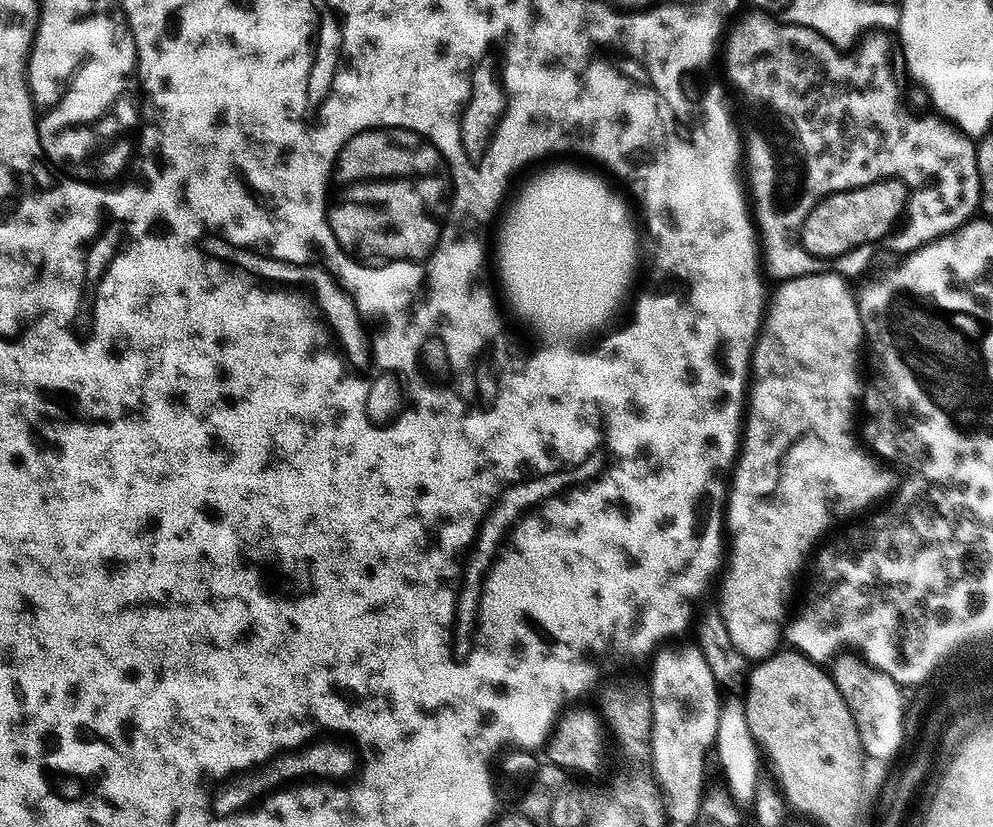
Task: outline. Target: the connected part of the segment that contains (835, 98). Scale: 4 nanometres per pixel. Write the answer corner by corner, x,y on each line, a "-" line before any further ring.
745,11
739,17
741,20
737,19
727,29
726,39
722,44
724,68
728,71
729,78
745,92
749,101
768,100
768,104
776,108
776,116
784,116
784,132
788,132
788,136
796,136
796,140
800,140
802,144
806,142
804,160
808,160
808,200
800,202
792,222
776,222
778,228
788,228
790,240
780,242
778,250
762,248
767,271
769,268
777,276
777,281
793,280
796,276
821,271
821,261
807,247
804,249
800,245
800,229
805,219
807,221
813,215
815,205
824,197
884,179
898,179
902,183
908,180
915,182
924,180
924,176
959,174
964,167
968,167
968,170
975,169
976,144
959,128
939,115
915,116
904,109
900,92
896,89
896,76
888,61
887,35
867,35
855,50
842,54
841,49
835,48
830,41
806,26
787,22
776,24
777,17
767,11
749,11

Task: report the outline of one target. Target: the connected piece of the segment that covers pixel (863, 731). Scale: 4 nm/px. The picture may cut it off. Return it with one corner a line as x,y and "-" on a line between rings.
842,654
833,661
830,668
830,675
838,686
840,698
847,704
855,725
858,726
859,740
862,742
865,755
872,761
886,762
892,759
905,745
904,716
906,709
906,698
903,698
901,685
894,682
884,671
878,671
854,654

